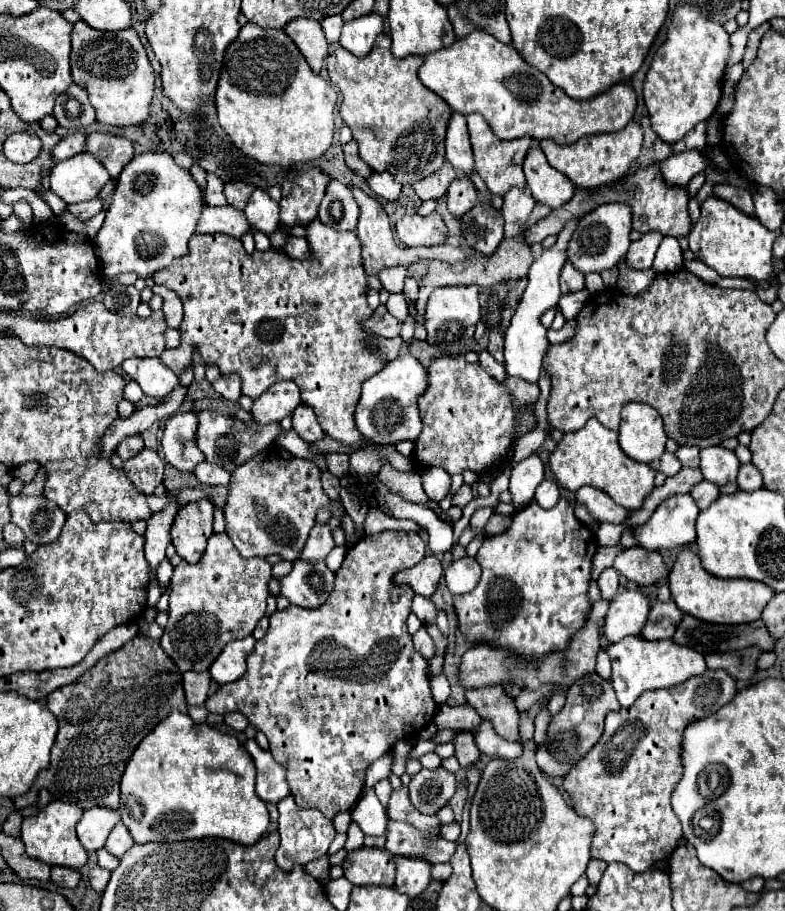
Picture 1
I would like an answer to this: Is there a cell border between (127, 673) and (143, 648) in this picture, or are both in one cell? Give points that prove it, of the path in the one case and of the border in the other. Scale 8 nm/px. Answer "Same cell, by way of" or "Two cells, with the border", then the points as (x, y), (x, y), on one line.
Same cell, by way of (143, 661)

